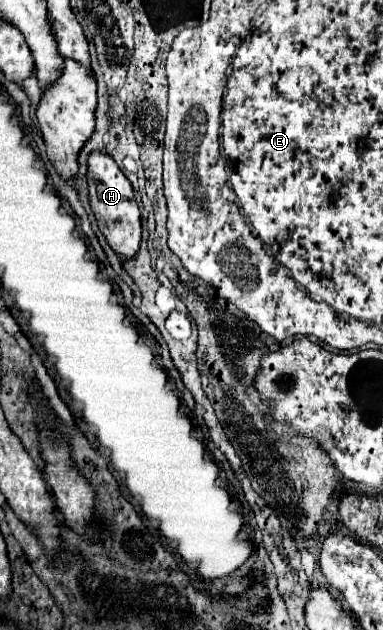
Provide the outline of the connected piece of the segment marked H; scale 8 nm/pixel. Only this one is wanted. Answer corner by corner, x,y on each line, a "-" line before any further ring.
102,151
90,153
86,177
88,177
88,189
90,189
90,207
96,215
98,229
106,237
108,245
120,257
132,259
134,253
138,251
142,229
140,229
140,211
138,211
134,191
132,191
128,177
122,173
122,169
114,161
114,157
110,157
108,153
102,153

